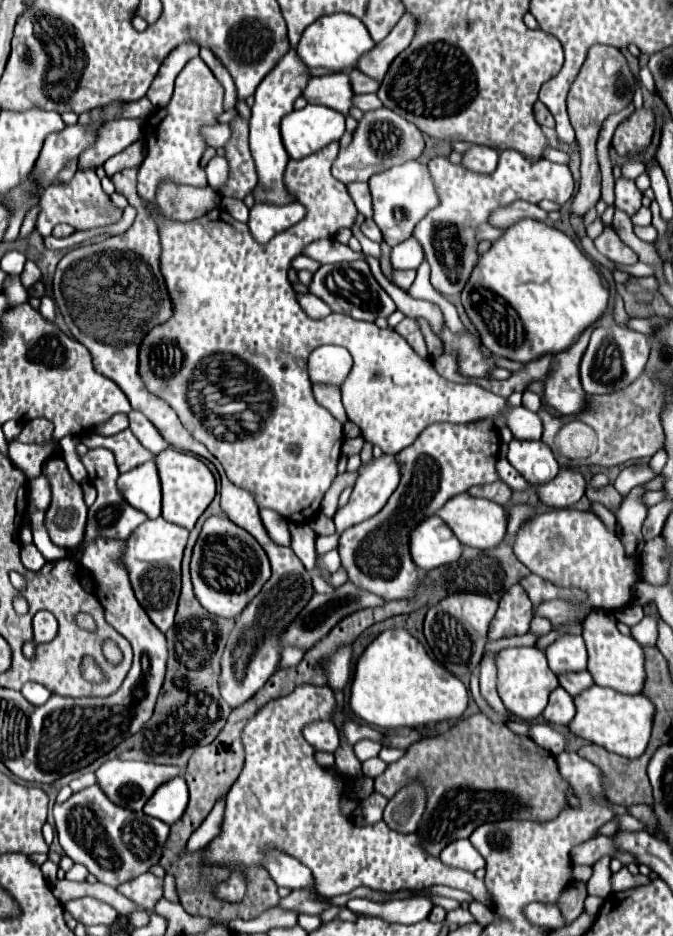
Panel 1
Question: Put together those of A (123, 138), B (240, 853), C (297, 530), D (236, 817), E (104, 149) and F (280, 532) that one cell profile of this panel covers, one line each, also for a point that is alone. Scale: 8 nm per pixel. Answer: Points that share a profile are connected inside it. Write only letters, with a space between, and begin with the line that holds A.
A E
B D
C
F

